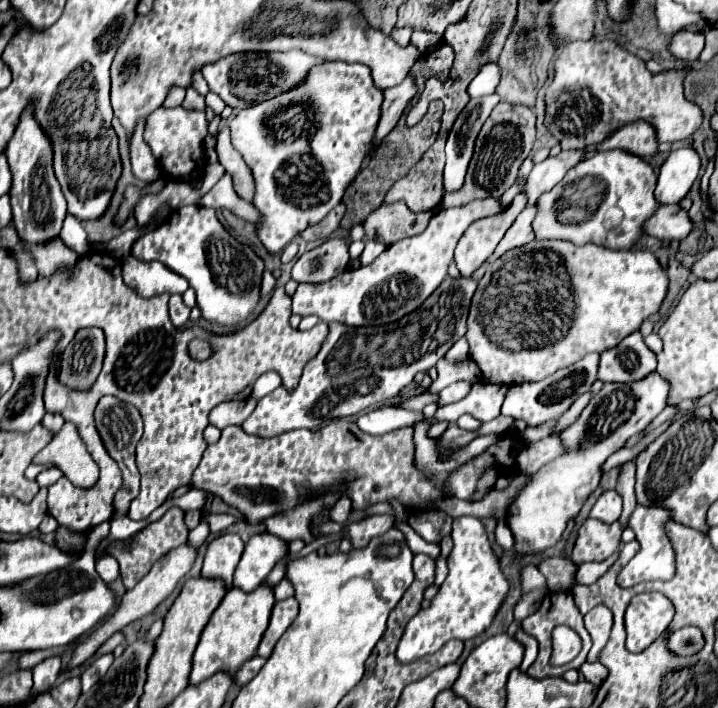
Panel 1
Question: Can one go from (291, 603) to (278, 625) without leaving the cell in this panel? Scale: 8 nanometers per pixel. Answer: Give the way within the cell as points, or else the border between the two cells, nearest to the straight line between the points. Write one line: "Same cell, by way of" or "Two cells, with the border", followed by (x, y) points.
Same cell, by way of (295, 609)

